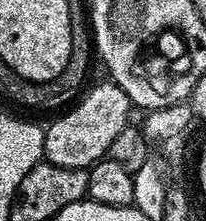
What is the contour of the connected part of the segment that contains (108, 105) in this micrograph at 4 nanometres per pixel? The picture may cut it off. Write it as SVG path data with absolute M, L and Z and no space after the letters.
M105 80L97 86L91 86L83 91L79 101L69 105L59 116L53 117L56 119L52 123L47 123L44 131L43 161L71 170L88 170L107 155L118 132L129 126L131 118L128 117L134 113L134 107L120 85Z

